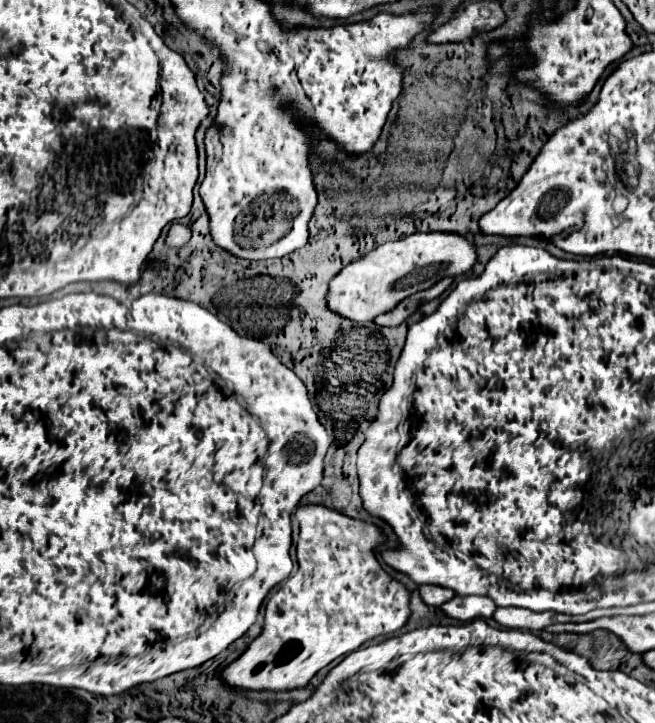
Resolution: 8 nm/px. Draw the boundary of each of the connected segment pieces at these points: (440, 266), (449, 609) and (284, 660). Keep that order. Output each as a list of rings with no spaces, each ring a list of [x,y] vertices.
[[[416,232],[404,240],[386,242],[382,246],[378,246],[376,250],[368,252],[364,258],[358,258],[354,262],[350,262],[348,266],[344,266],[344,270],[340,270],[328,284],[326,306],[340,318],[348,318],[352,322],[370,322],[376,316],[392,310],[404,298],[434,286],[438,280],[442,280],[446,276],[458,276],[458,274],[468,272],[474,266],[474,262],[476,262],[476,252],[474,252],[472,240],[462,238],[458,234],[446,234],[446,232],[428,232],[428,234]]]
[[[456,596],[448,600],[444,606],[440,606],[440,610],[454,620],[470,622],[474,618],[490,618],[496,610],[496,604],[486,596]]]
[[[302,506],[296,510],[300,540],[296,546],[298,572],[268,600],[262,634],[250,642],[248,650],[224,668],[222,680],[232,688],[288,690],[302,688],[310,678],[332,660],[358,650],[364,642],[400,630],[408,616],[408,590],[388,576],[374,556],[374,548],[384,542],[382,532],[368,522],[342,516],[326,506]]]

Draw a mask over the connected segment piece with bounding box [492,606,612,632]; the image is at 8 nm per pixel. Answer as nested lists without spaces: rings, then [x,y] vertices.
[[[498,608],[494,612],[494,620],[502,626],[502,628],[510,628],[510,630],[542,630],[550,624],[556,622],[588,622],[588,620],[596,620],[600,616],[608,616],[608,612],[612,612],[612,608],[608,610],[592,610],[588,614],[582,616],[566,616],[566,614],[556,614],[556,612],[532,612],[528,608]]]

